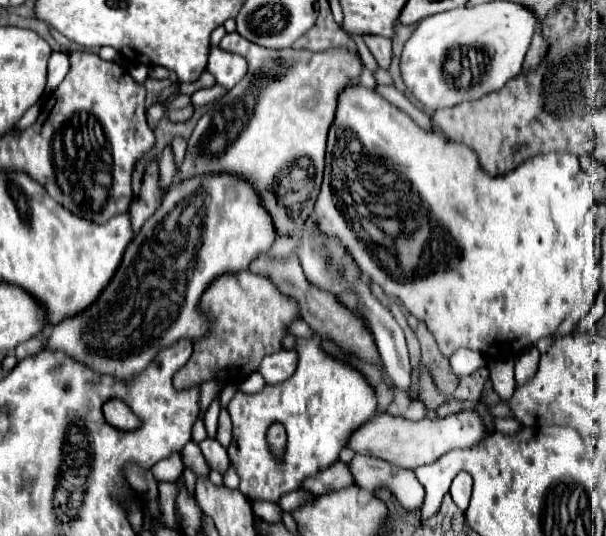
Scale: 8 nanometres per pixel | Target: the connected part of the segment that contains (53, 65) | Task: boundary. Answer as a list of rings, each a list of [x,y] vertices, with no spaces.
[[[52,52],[50,60],[48,60],[48,82],[46,82],[46,92],[44,92],[46,96],[58,88],[58,84],[68,74],[68,68],[70,68],[68,54],[66,52]]]

